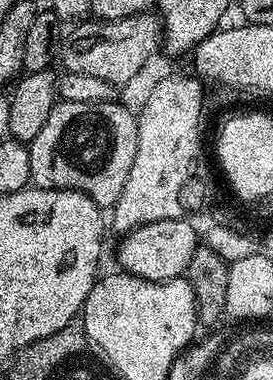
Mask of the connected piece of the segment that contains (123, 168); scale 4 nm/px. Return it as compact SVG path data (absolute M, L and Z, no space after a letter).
M119 101L110 103L56 102L53 113L45 121L41 133L29 144L31 148L31 183L45 189L80 191L90 195L101 209L114 208L121 189L133 169L133 157L137 157L137 129L139 120L134 110L122 107Z

